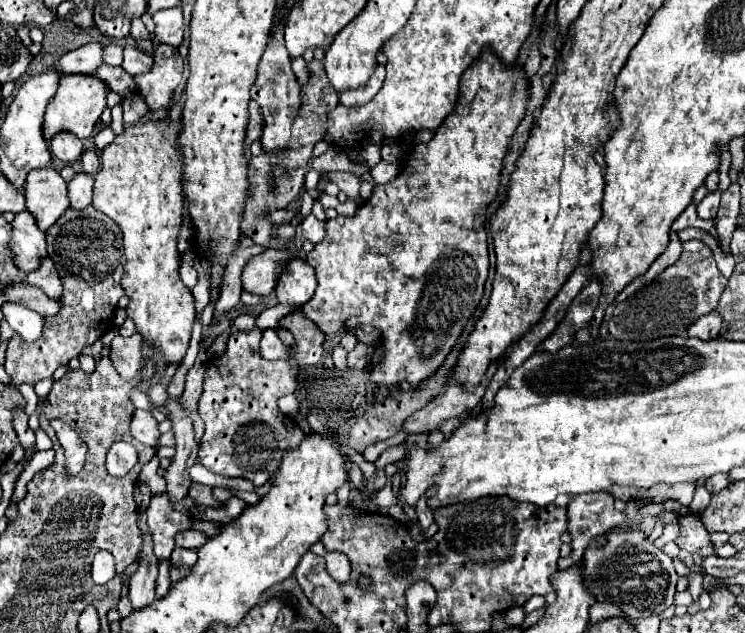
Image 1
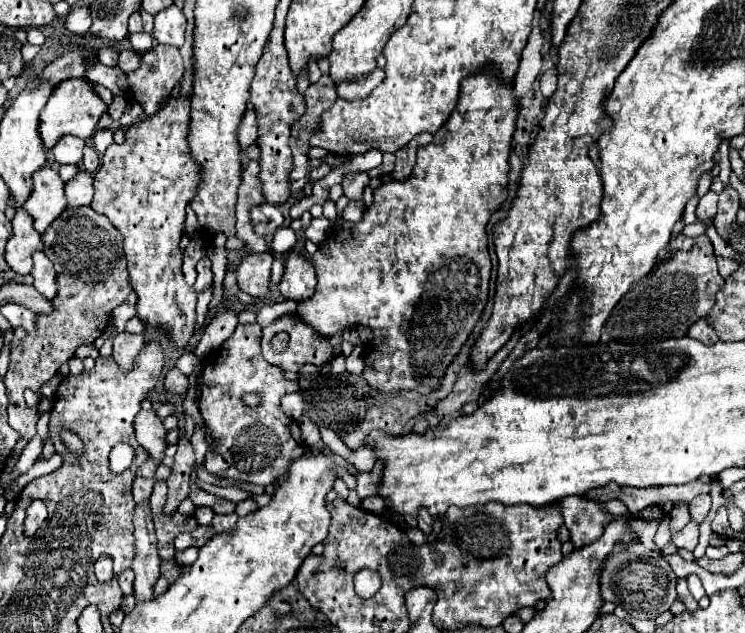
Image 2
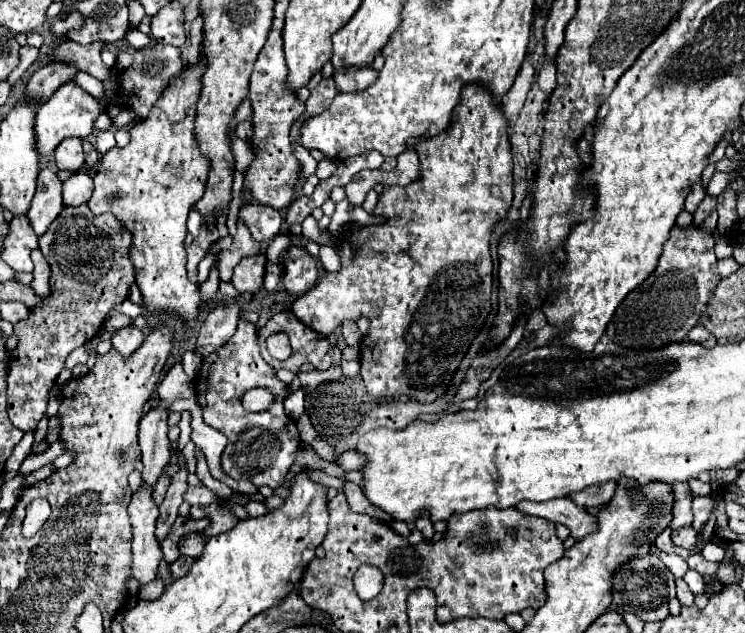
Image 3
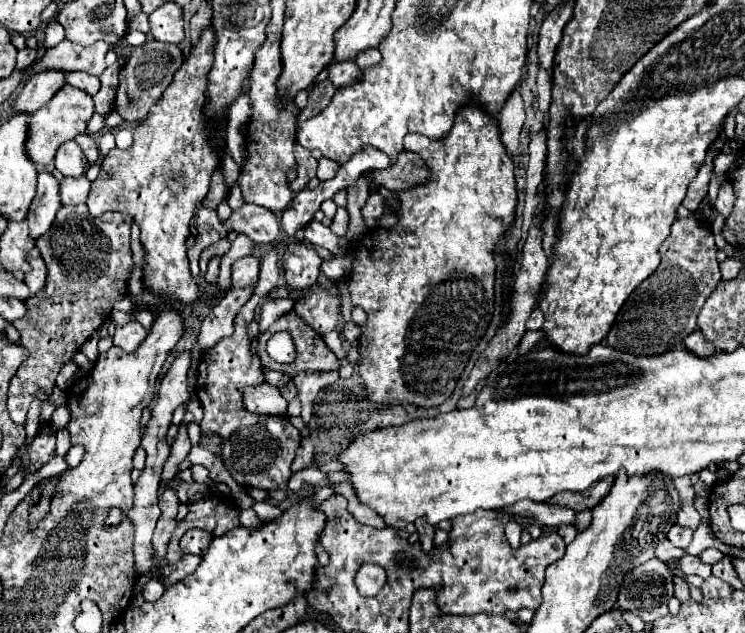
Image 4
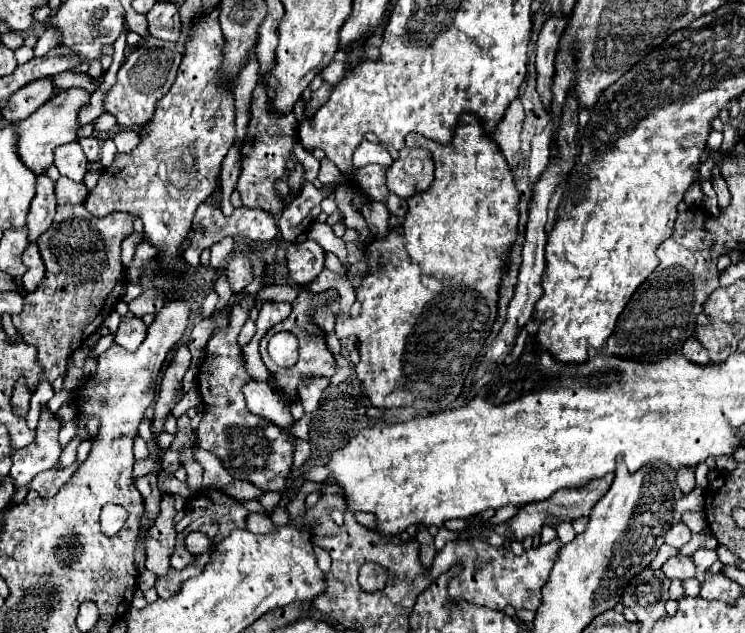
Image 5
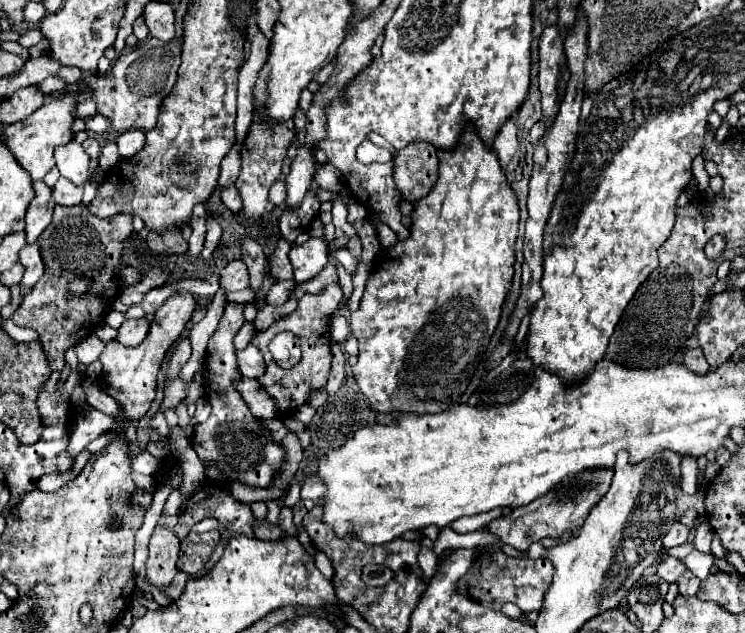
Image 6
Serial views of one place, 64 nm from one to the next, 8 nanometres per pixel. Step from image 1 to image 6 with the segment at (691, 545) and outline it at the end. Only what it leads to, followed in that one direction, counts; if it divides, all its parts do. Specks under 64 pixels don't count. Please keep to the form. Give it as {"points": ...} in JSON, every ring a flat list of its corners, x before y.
{"points":[[674,522,674,524,670,526,670,530,668,530,668,534,662,538,662,542,664,542,664,546,666,546,666,548,682,546,682,544,686,542,686,538,688,538,688,536,690,536,690,534,688,534,686,526,682,526,680,522]]}

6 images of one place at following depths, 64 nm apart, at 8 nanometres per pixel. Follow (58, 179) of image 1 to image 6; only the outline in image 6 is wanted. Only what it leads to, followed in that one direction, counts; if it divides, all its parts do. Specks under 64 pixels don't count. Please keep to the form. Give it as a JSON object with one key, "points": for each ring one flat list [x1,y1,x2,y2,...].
{"points":[[34,182,34,200,28,204,26,210,26,238,28,244,34,244,42,230,52,222,52,210,54,210,54,200,52,200,52,190,42,182]]}

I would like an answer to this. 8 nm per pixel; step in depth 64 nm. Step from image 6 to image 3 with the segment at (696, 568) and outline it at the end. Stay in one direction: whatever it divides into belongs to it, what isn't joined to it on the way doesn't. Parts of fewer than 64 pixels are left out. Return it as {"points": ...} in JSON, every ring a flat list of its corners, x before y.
{"points":[[708,542,706,546,704,546,704,550,702,550,702,556,708,560,708,562,720,562,722,558,724,558,724,548,722,546,718,546,718,544,712,544,712,542]]}

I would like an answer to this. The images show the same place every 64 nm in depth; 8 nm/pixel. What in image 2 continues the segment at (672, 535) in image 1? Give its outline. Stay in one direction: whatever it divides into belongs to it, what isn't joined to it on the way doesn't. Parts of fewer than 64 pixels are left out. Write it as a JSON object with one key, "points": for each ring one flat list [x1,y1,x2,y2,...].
{"points":[[676,502,674,508,670,510,670,532,678,532,680,528,684,528,690,522,690,512,688,512,688,504]]}

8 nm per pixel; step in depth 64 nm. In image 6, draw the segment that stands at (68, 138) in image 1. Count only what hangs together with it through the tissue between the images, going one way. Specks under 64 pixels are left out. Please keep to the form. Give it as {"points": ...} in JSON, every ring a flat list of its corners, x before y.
{"points":[[70,140,68,144,56,148,56,166,64,178,74,182,76,186,84,186,90,180,90,156,84,148]]}

